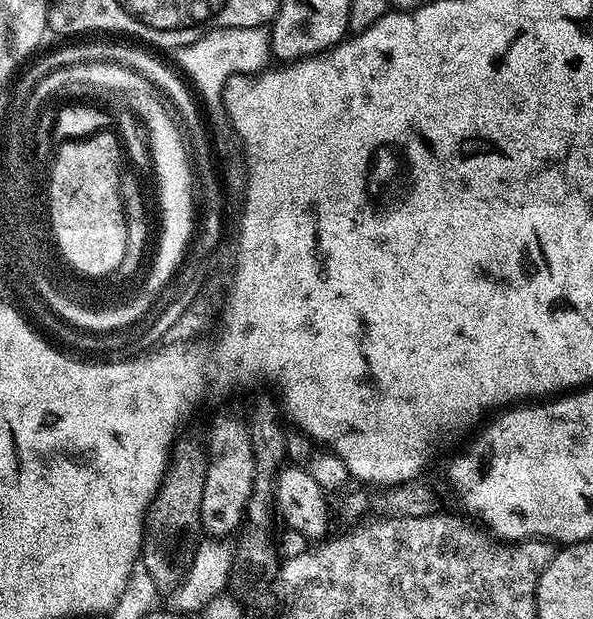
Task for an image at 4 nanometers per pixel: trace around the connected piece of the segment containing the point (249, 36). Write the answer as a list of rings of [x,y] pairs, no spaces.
[[[252,26],[251,28],[219,28],[207,32],[202,38],[191,44],[178,46],[175,57],[178,62],[176,65],[189,73],[188,81],[191,83],[196,97],[206,107],[208,107],[207,105],[220,107],[227,80],[236,74],[254,76],[260,74],[270,65],[272,52],[273,40],[270,31],[265,26]]]

